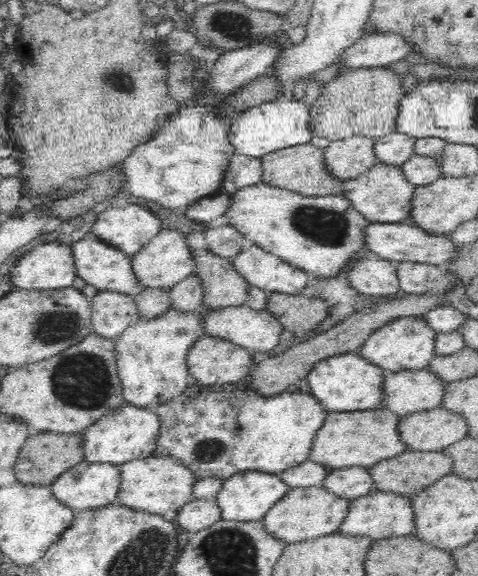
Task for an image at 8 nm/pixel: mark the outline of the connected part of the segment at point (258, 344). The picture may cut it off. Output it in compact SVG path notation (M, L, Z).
M243 305L215 311L203 310L203 312L207 317L207 334L223 337L250 351L270 352L282 342L281 335L285 331L285 327L275 318L275 314L268 310L257 311Z

